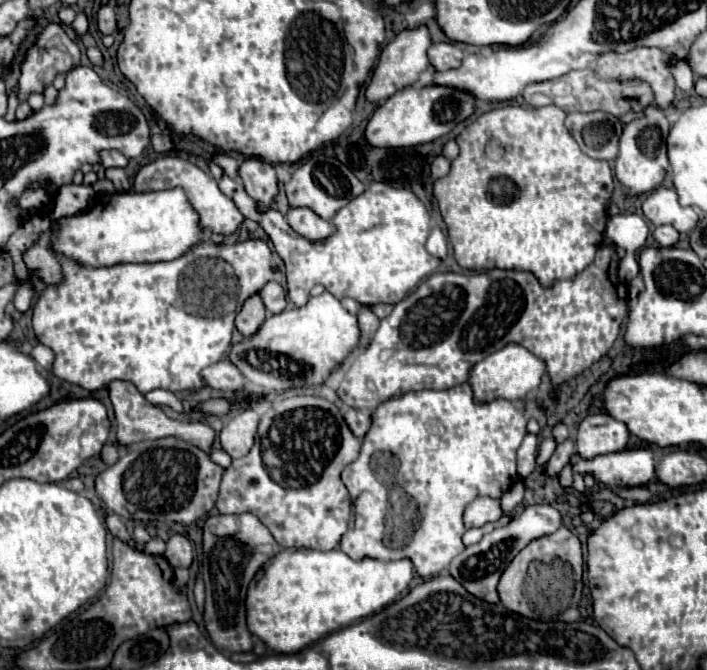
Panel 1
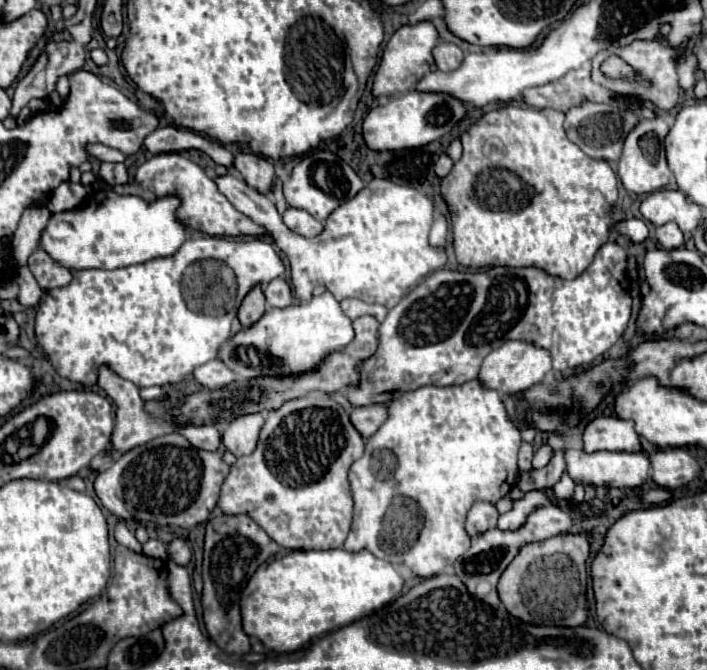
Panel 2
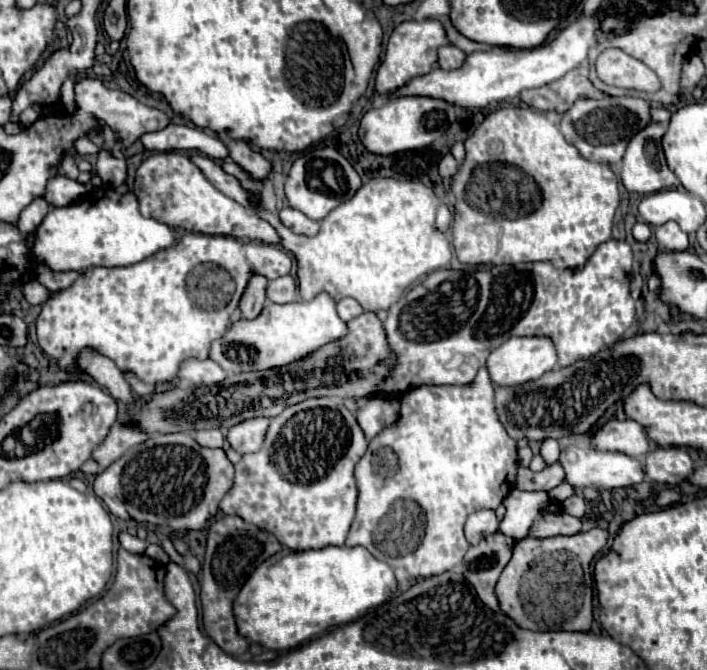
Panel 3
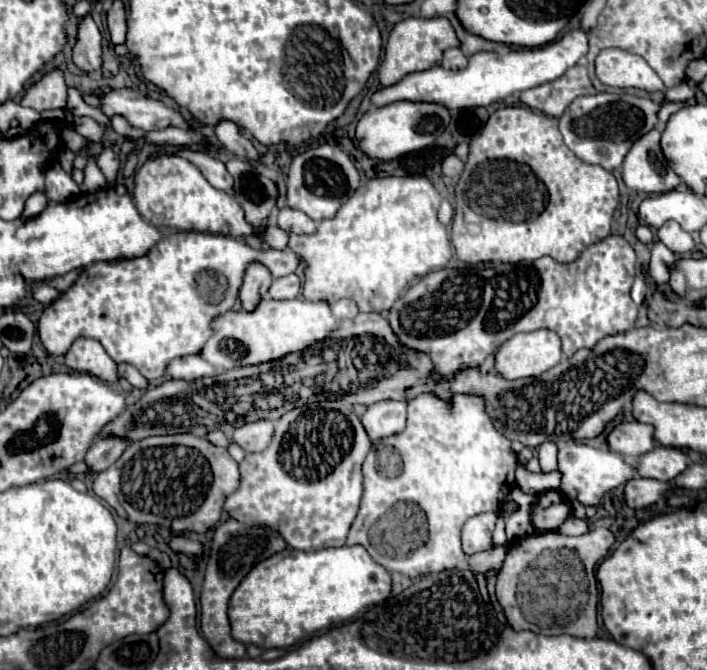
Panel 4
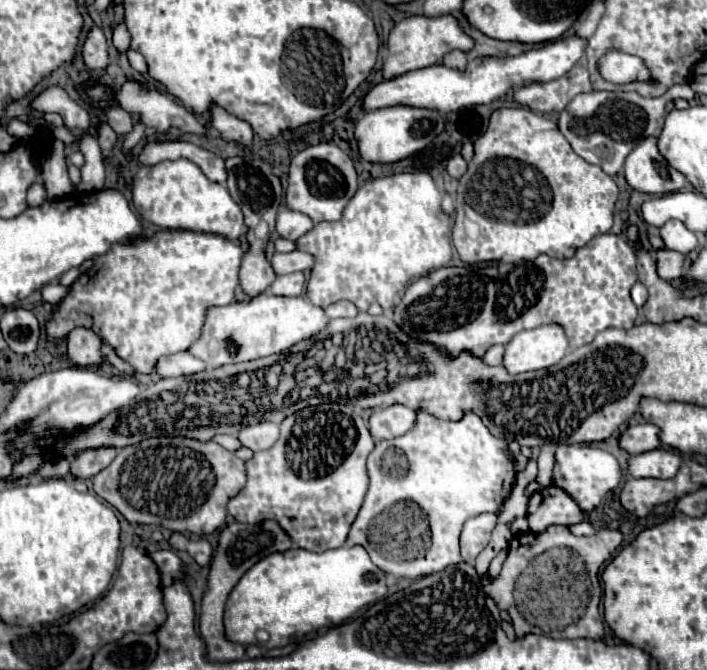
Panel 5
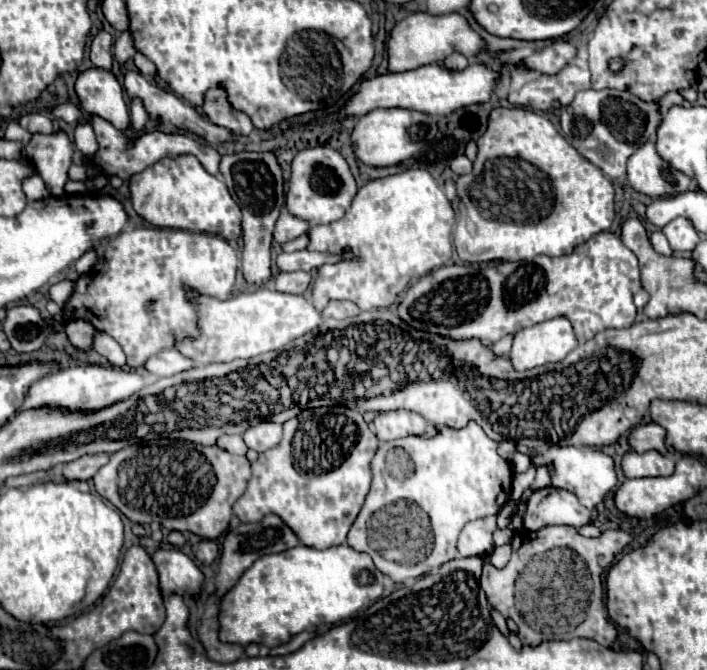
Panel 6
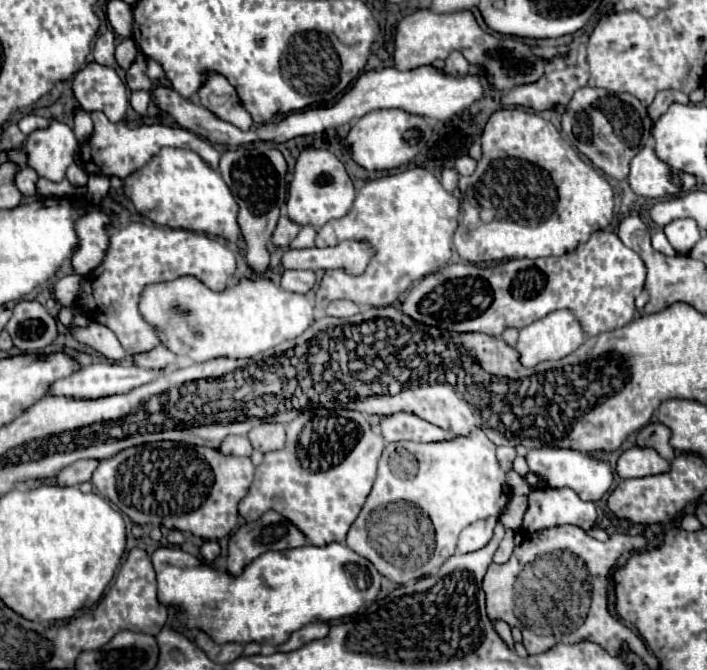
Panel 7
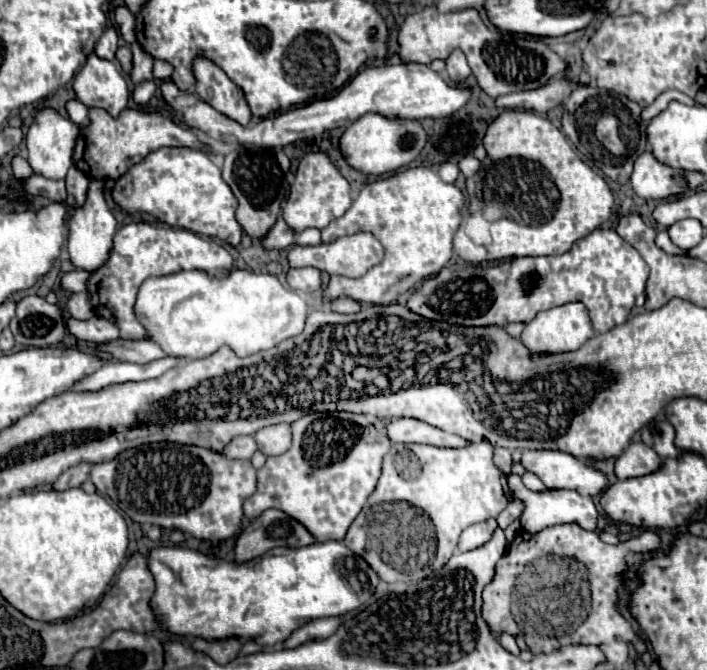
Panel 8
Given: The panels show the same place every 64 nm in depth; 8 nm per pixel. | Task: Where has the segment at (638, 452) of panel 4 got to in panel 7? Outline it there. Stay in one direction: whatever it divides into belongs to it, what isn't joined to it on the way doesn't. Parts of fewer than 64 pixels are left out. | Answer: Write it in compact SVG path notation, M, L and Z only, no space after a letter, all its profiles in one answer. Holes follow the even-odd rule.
M650 422L636 434L636 446L654 448L662 458L672 460L674 458L674 450L668 444L668 438L670 438L670 430L664 424Z

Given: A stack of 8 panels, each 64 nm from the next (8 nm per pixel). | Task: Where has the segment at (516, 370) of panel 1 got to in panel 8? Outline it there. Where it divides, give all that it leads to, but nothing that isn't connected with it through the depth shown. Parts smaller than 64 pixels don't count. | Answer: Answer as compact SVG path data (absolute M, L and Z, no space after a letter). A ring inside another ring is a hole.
M572 302L568 306L558 306L558 308L540 312L530 324L526 324L520 340L528 348L530 358L538 360L540 356L546 356L546 354L564 354L564 352L578 350L592 334L594 332L588 322L588 312L584 310L584 306L580 306L580 302Z

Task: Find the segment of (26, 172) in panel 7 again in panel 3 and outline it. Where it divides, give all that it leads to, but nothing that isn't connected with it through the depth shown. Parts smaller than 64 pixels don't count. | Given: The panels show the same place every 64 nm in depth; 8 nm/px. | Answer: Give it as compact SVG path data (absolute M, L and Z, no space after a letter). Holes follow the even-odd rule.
M38 198L36 202L32 202L30 206L26 206L22 210L20 220L18 220L18 230L26 238L26 246L28 248L32 248L34 238L36 238L36 230L42 224L46 214L48 214L48 204L46 204L44 198Z

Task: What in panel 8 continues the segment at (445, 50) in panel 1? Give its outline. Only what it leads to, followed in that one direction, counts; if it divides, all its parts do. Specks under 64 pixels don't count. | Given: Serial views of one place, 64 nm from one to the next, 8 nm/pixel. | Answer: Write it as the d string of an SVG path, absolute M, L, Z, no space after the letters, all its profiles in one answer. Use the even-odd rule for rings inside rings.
M454 50L446 58L446 72L448 72L452 82L462 82L470 76L470 66L468 66L468 62L460 50Z

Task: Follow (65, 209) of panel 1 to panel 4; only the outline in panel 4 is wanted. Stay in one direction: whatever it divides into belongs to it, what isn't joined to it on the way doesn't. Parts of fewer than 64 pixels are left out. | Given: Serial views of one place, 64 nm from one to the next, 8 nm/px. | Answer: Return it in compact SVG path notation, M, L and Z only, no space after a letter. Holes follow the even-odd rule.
M54 162L48 170L46 170L46 198L50 202L62 204L66 202L70 196L80 194L80 186L72 180L70 174L66 174L58 162Z

